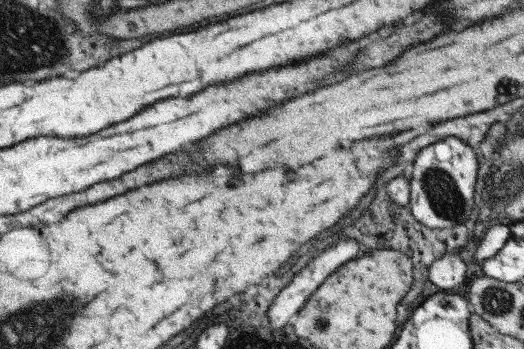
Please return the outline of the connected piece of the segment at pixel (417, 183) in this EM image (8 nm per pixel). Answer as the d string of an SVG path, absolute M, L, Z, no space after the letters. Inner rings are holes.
M443 137L417 151L408 179L411 215L425 227L445 229L463 223L473 207L475 179L477 179L477 158L471 146L460 138Z

